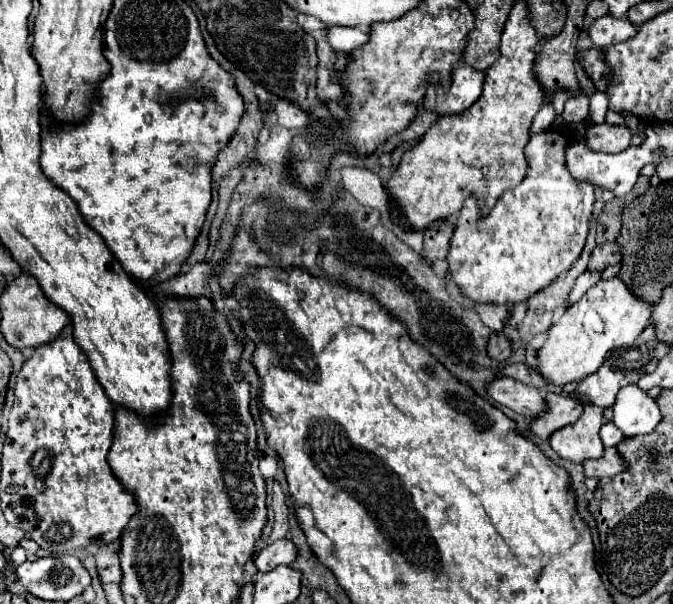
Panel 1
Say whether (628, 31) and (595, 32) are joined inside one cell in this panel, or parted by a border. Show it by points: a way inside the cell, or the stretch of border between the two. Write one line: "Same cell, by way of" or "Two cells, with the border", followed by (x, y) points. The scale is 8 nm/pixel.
Same cell, by way of (614, 29), (607, 38)

